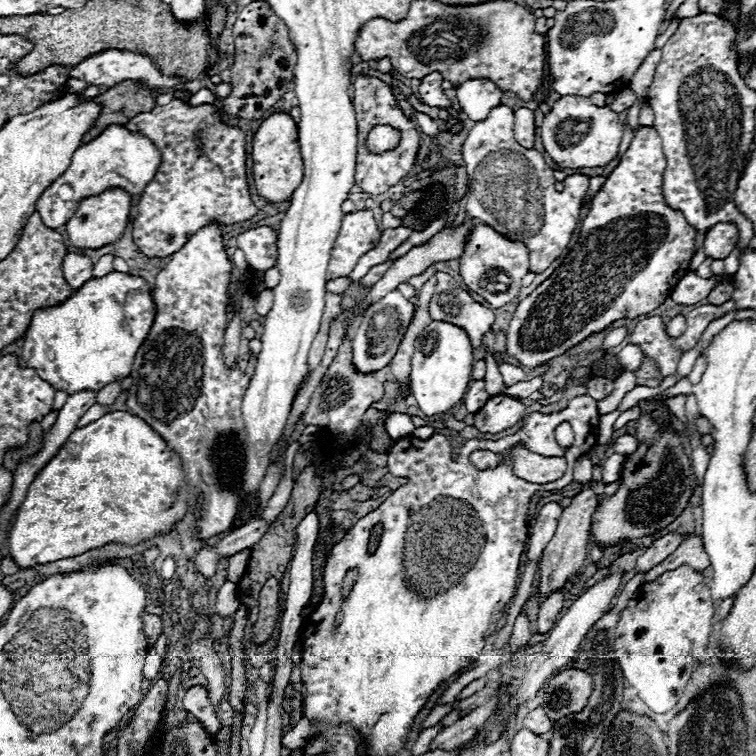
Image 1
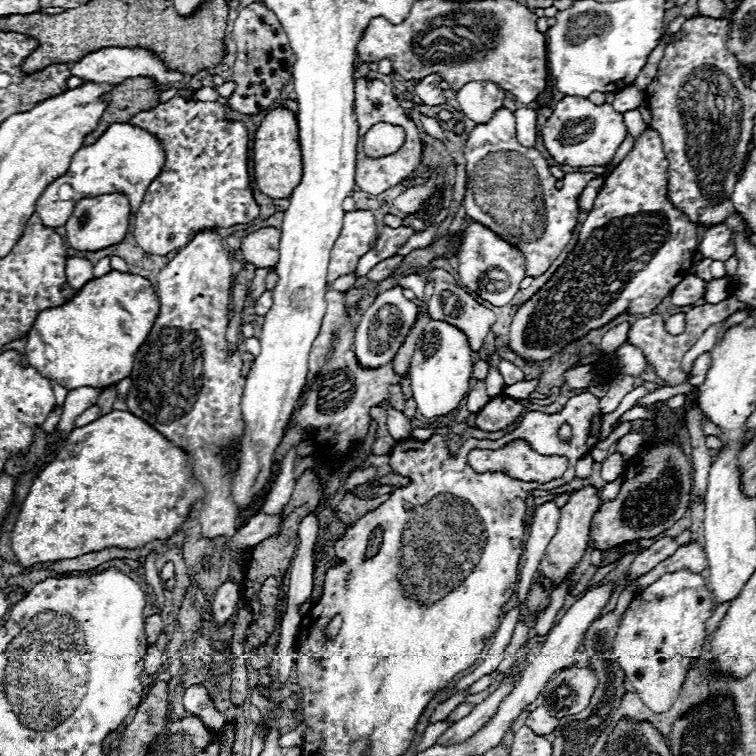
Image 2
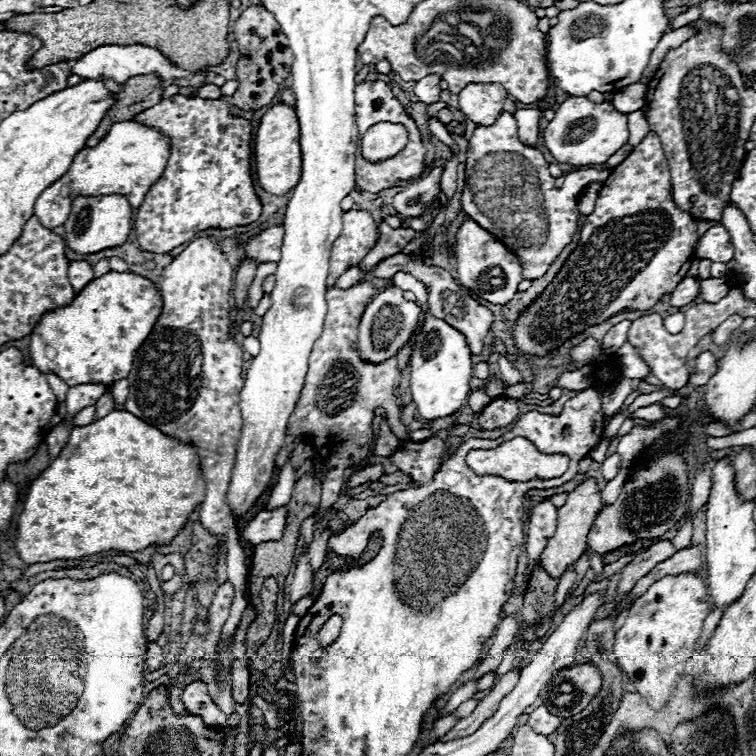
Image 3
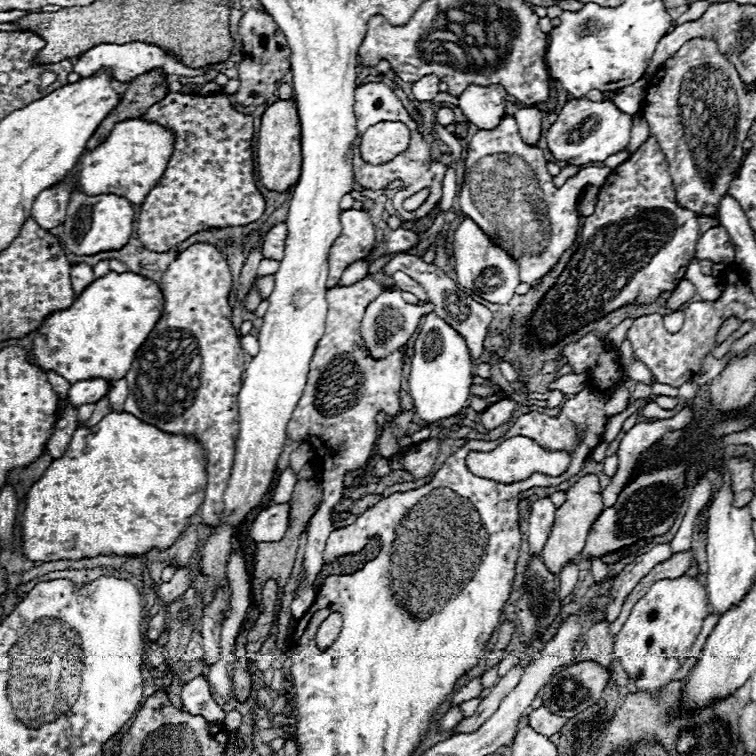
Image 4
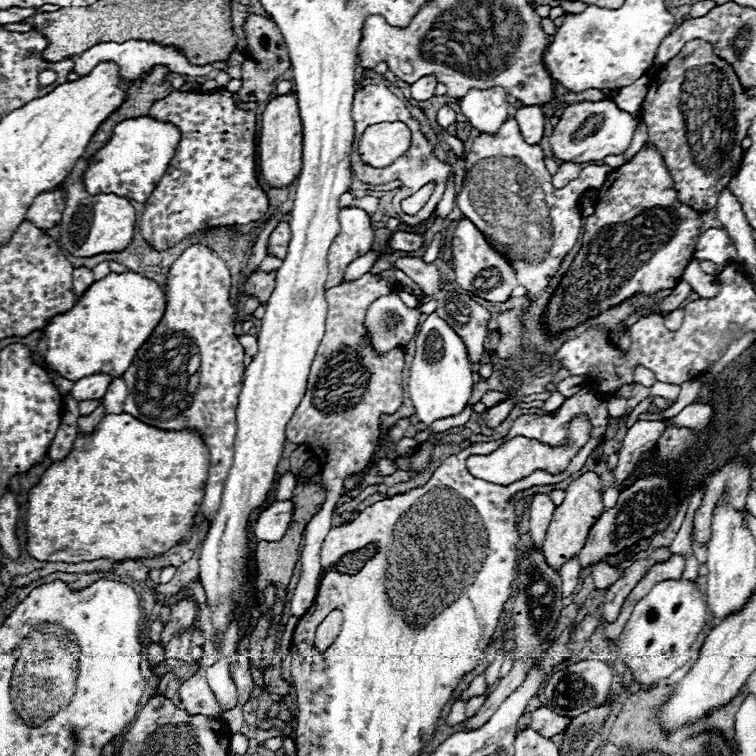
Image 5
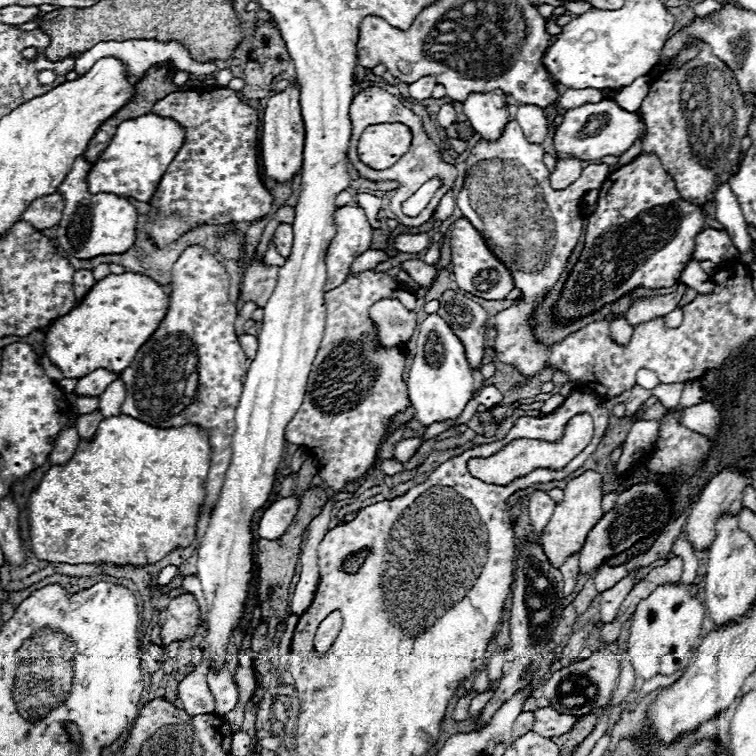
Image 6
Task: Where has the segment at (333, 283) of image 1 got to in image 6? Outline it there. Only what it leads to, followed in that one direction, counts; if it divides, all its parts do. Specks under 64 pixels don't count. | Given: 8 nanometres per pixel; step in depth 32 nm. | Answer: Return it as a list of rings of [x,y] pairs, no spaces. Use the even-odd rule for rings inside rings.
[[[366,250],[364,254],[360,254],[352,268],[350,268],[350,274],[356,274],[356,272],[362,272],[364,268],[376,268],[380,262],[388,260],[388,254],[384,250]]]

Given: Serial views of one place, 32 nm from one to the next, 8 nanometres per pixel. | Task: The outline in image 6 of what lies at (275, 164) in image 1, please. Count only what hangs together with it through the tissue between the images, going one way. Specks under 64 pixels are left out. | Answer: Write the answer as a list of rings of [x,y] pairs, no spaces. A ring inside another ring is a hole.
[[[292,82],[286,90],[272,94],[264,110],[260,154],[264,160],[266,178],[288,182],[300,170],[302,156],[304,156],[304,138],[306,138],[306,128],[304,128],[304,118],[300,110],[300,88],[296,82]]]

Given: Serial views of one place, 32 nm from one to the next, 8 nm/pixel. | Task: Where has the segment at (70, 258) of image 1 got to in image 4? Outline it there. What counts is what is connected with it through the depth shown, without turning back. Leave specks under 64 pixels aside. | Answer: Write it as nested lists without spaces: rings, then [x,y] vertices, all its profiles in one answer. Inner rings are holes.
[[[74,264],[74,266],[72,266],[72,272],[70,272],[70,278],[72,278],[72,288],[74,288],[76,296],[82,294],[88,284],[94,282],[92,268],[86,266],[86,264]]]

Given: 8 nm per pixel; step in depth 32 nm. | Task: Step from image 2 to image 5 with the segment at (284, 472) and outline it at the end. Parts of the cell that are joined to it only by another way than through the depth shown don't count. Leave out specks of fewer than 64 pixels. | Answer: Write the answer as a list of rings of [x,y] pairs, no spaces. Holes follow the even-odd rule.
[[[292,472],[280,476],[278,490],[276,490],[276,500],[288,500],[288,498],[292,498],[294,486],[296,486],[296,476]]]

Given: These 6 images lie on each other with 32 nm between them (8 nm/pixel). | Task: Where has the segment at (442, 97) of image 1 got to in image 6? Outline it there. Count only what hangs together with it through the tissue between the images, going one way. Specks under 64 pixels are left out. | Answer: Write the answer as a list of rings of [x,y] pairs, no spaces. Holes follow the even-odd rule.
[[[424,76],[424,78],[408,84],[408,94],[416,100],[426,100],[426,98],[430,98],[434,86],[436,86],[436,80],[432,80],[432,76]]]

